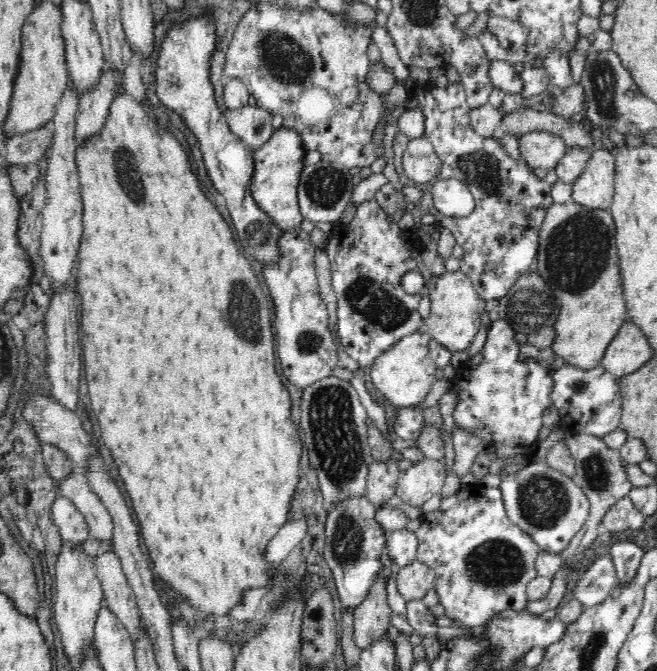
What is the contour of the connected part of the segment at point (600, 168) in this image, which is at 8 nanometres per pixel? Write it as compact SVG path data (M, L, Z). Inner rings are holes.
M594 148L584 172L572 183L572 200L588 209L609 209L615 193L615 156Z

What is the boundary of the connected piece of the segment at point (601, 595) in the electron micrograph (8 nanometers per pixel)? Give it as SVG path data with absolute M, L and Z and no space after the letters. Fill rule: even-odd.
M610 553L598 556L586 568L574 589L574 599L585 609L602 605L609 598L611 590L620 583L616 566Z

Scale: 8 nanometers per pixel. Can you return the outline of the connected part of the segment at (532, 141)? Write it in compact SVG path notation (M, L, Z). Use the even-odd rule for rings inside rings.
M530 131L521 136L518 149L530 169L544 173L555 168L567 148L562 137L545 131Z

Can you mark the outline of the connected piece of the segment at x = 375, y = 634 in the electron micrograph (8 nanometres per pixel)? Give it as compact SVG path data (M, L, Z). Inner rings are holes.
M383 566L367 592L366 598L354 610L353 638L361 649L374 644L374 641L387 634L391 609L386 590L388 579L386 574L388 574L386 566Z

